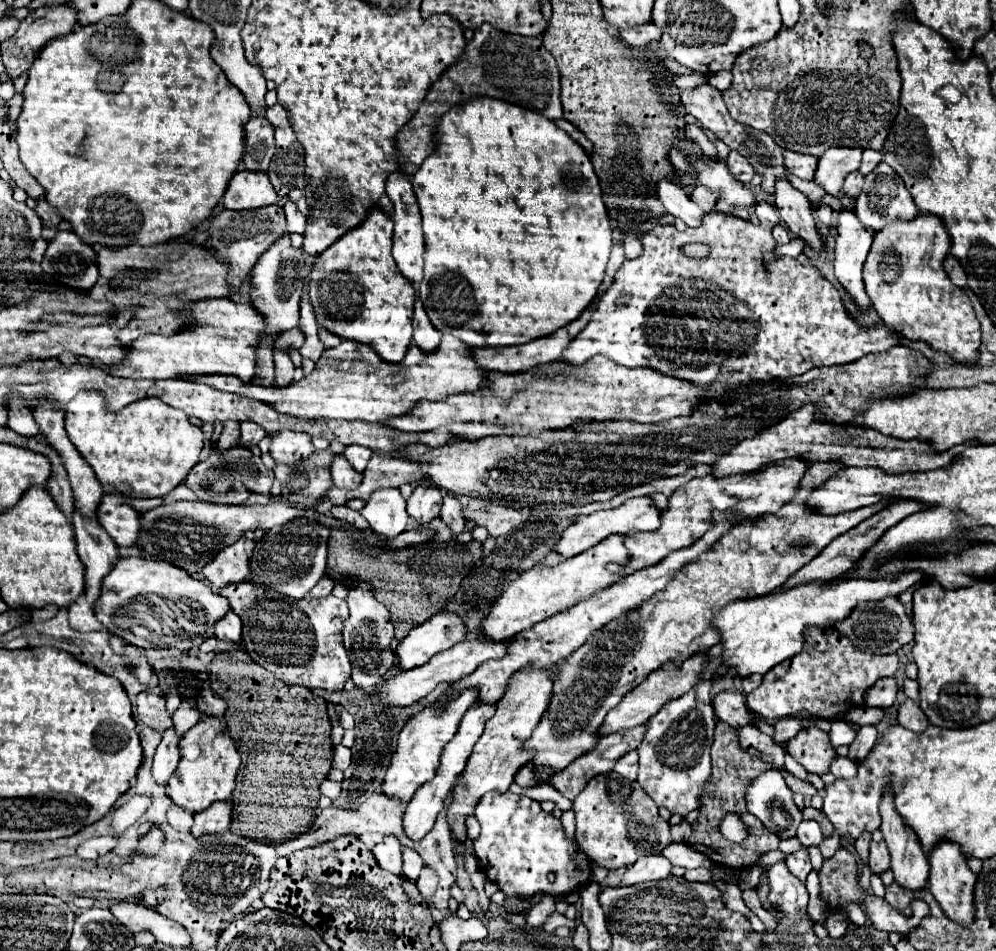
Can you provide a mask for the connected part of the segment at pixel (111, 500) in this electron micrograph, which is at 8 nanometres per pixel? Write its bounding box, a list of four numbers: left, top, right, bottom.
[99,495,141,547]

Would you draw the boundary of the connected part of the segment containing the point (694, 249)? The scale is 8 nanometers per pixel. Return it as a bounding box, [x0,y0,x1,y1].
[681,243,711,261]

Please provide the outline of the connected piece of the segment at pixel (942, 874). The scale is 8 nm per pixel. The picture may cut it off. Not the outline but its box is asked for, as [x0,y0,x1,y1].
[929,841,977,925]

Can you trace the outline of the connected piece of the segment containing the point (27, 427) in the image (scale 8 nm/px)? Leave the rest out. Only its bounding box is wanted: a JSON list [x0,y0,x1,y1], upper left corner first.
[7,395,39,437]

